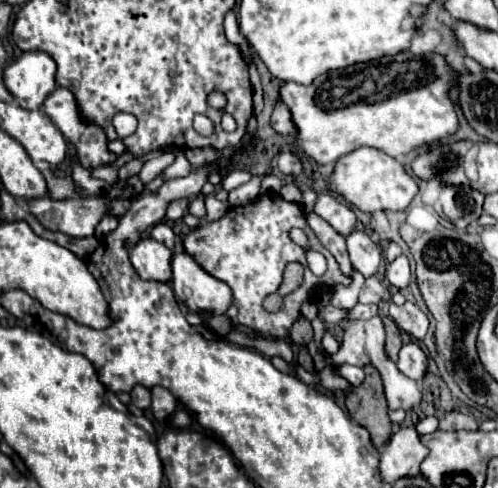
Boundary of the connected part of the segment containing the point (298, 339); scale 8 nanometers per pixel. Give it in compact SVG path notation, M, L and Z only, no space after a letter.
M301 317L291 329L291 341L297 345L303 345L303 343L311 343L311 339L313 339L313 327L309 321L303 321Z

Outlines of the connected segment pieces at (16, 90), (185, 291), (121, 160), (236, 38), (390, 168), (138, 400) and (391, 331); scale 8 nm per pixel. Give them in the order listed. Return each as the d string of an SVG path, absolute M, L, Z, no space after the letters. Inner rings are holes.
M43 51L23 53L5 69L5 85L23 109L39 109L57 89L55 61Z
M181 251L171 261L173 279L171 287L175 297L181 299L195 313L221 315L231 303L231 289L227 283L211 277L189 253Z
M127 150L122 156L117 158L114 163L94 169L91 174L95 178L101 179L109 185L113 185L117 181L119 169L134 158L134 155Z
M229 11L229 13L225 15L225 35L227 35L227 39L229 39L231 43L241 45L241 47L243 47L243 51L245 51L245 53L251 57L251 51L249 51L249 47L247 47L245 37L239 33L239 25L237 25L235 11Z
M359 147L335 163L335 171L329 175L331 191L341 193L349 203L365 213L373 211L403 211L417 195L417 179L405 169L403 163L385 155L373 147Z
M135 385L133 391L131 391L131 399L133 403L139 407L139 409L147 409L151 405L151 393L147 387L143 385Z
M385 317L385 331L387 331L387 341L385 341L385 351L387 351L387 357L389 359L397 359L395 353L399 353L401 345L403 345L403 337L401 337L401 331L399 327L395 325L395 321L391 317Z

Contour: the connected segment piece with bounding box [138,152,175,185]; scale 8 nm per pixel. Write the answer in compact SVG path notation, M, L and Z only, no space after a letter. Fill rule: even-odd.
M168 152L158 158L146 161L138 174L144 185L154 180L167 166L175 160L175 154Z

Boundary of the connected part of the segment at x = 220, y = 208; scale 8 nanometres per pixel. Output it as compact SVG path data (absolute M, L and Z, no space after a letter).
M208 195L205 197L205 208L207 222L212 222L220 219L228 210L230 204L228 201L222 202L216 199L214 195Z

